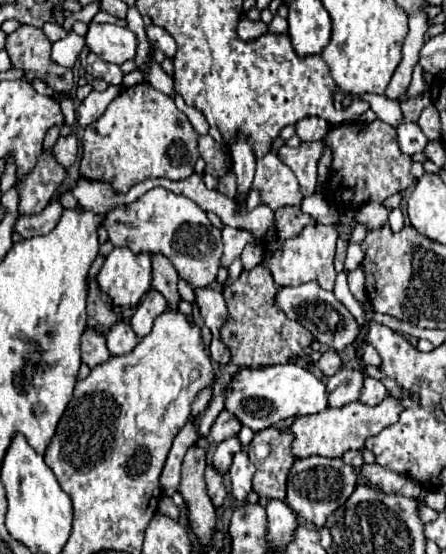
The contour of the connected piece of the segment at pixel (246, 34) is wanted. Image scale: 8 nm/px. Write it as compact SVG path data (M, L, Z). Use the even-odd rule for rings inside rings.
M241 17L237 33L243 41L251 41L251 39L257 39L259 35L267 33L267 25L263 21L249 21L247 17Z

